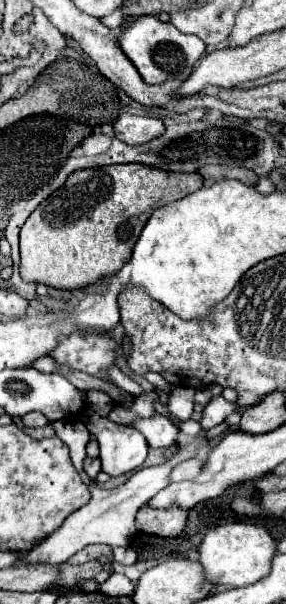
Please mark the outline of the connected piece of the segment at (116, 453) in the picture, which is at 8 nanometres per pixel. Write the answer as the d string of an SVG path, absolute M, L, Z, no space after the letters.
M91 407L83 409L81 421L101 443L101 463L109 477L125 475L143 465L147 457L145 437L129 425L117 425L107 417L97 415Z

